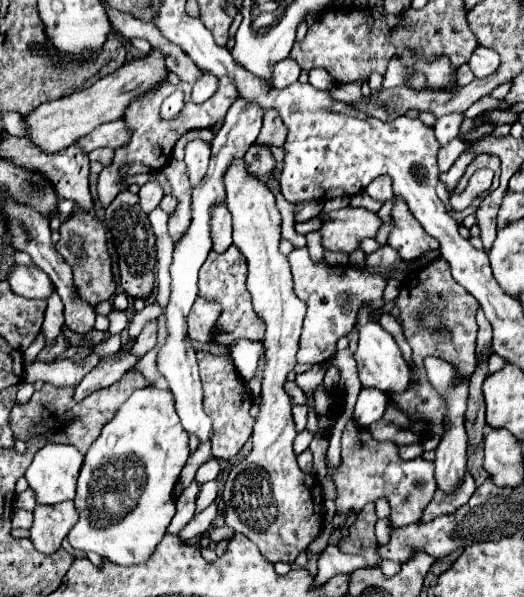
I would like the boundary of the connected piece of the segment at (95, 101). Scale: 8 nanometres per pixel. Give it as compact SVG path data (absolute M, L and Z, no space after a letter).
M152 49L146 57L132 59L124 63L116 73L104 77L102 81L96 81L92 87L76 91L68 97L60 97L56 101L48 101L26 115L26 123L30 127L30 139L40 145L44 151L56 153L66 147L70 147L78 137L90 133L94 127L116 121L124 115L124 109L128 109L128 103L138 101L144 97L144 93L150 93L152 89L160 89L160 85L168 83L168 67L166 67L166 55L160 49Z

